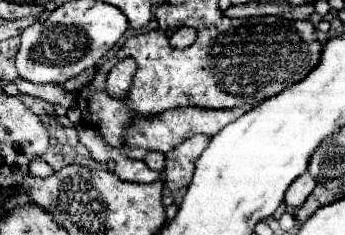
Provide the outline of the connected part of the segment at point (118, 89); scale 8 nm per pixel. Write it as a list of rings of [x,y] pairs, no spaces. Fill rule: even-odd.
[[[123,59],[111,69],[107,79],[107,91],[113,97],[123,97],[127,93],[127,89],[131,87],[131,79],[135,75],[135,67],[137,65],[133,59]]]

